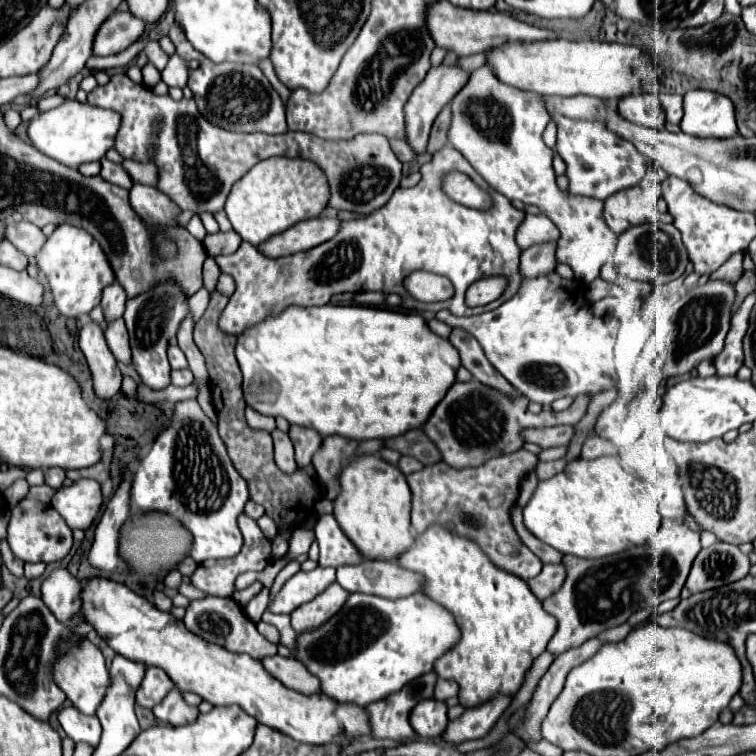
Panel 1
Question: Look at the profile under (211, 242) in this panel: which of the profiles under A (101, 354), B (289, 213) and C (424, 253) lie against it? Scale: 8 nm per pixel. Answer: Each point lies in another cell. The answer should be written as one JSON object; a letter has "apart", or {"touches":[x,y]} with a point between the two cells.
{"A":"apart","B":{"touches":[237,233]},"C":{"touches":[230,253]}}

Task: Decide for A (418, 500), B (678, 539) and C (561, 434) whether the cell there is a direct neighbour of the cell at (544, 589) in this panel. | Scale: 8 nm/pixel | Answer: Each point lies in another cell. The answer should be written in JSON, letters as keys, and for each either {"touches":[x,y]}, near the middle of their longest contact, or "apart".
{"A":{"touches":[537,574]},"B":{"touches":[561,584]},"C":"apart"}

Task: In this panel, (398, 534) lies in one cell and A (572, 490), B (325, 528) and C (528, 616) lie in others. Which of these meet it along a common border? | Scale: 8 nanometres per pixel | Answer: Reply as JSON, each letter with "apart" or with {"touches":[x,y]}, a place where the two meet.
{"A":"apart","B":{"touches":[347,536]},"C":{"touches":[406,549]}}

